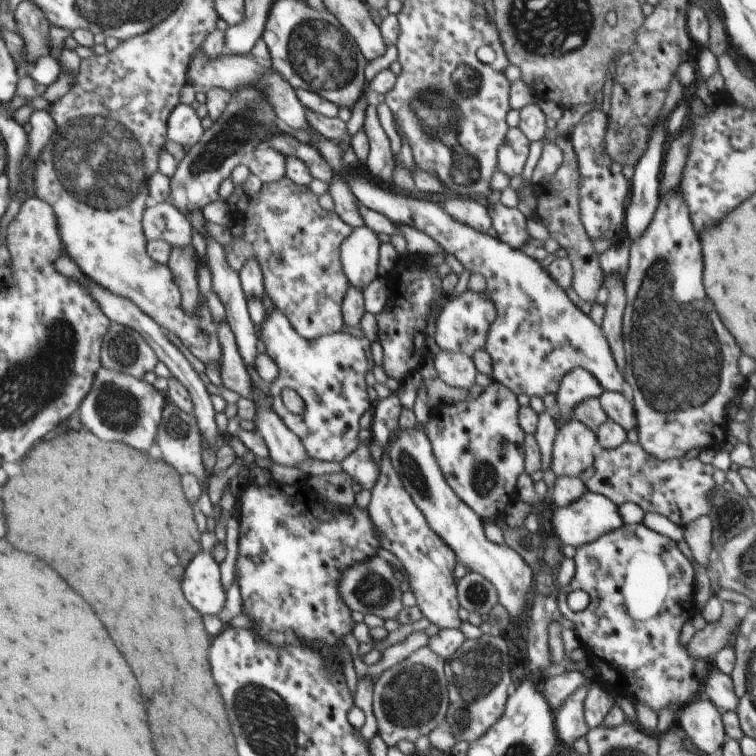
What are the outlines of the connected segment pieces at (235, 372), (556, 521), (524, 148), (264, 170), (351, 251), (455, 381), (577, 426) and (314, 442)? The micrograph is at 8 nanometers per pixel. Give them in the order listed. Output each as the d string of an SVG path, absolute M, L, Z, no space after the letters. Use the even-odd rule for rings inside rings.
M226 320L217 324L217 336L222 350L220 362L222 386L238 393L244 399L251 399L253 384Z
M587 491L572 504L562 506L562 508L556 507L551 513L548 513L546 524L548 532L556 536L562 546L570 545L578 549L580 546L589 544L596 538L620 528L624 522L620 518L616 504L613 504L606 496Z
M509 128L504 143L498 148L498 171L508 176L518 176L524 170L531 142L520 128Z
M261 143L254 150L248 168L250 173L258 176L264 184L266 182L278 182L286 175L286 159L278 152L274 151L271 145Z
M366 226L354 227L352 234L340 244L342 270L349 285L364 291L379 277L380 240L376 232Z
M441 351L434 358L440 380L455 389L470 389L475 384L477 369L472 357L460 352Z
M570 418L554 438L551 470L556 477L579 478L582 472L593 466L597 449L596 434L586 424Z
M275 307L264 315L258 332L259 339L266 345L266 353L279 369L278 378L270 383L274 412L280 416L286 428L300 438L308 457L341 463L360 446L360 418L370 411L371 401L365 382L366 374L375 365L370 340L356 338L344 331L306 340ZM284 388L290 388L302 397L306 404L304 414L294 415L284 406L281 398Z

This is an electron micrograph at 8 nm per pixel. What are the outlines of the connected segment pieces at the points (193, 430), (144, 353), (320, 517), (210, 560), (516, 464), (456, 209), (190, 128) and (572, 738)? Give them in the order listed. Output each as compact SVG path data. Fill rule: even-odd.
M167 402L162 412L156 444L166 464L181 476L196 476L204 486L206 470L203 466L200 432L193 414L183 412L178 406Z
M110 323L100 346L102 368L144 379L145 374L154 371L158 361L154 350L136 330Z
M274 480L264 486L250 484L238 500L240 536L235 576L242 594L242 613L255 625L259 637L268 644L284 648L290 644L302 645L300 640L316 642L322 646L343 645L342 636L351 634L355 627L350 608L338 594L340 574L350 564L358 564L375 557L380 540L366 509L356 504L339 508L315 499L315 491L303 484L283 484Z
M201 551L193 556L182 580L182 590L200 614L218 616L224 610L227 592L220 581L219 565L211 554Z
M496 382L475 400L459 400L447 397L441 406L432 410L432 419L419 424L432 444L432 456L444 474L444 480L456 496L481 520L503 518L509 506L519 499L518 478L525 472L525 433L519 426L517 396Z
M452 196L450 200L444 200L442 208L450 218L454 218L456 222L462 222L477 232L487 233L492 227L488 209L476 200Z
M179 103L167 121L167 139L176 141L182 147L194 146L205 130L196 112L186 104Z
M589 686L578 688L561 708L553 712L556 736L564 744L572 744L589 732L584 718L584 700Z

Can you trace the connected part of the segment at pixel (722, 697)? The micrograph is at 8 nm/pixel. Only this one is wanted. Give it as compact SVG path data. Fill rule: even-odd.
M712 670L702 686L702 692L721 712L734 712L739 699L735 694L732 678L720 670Z

